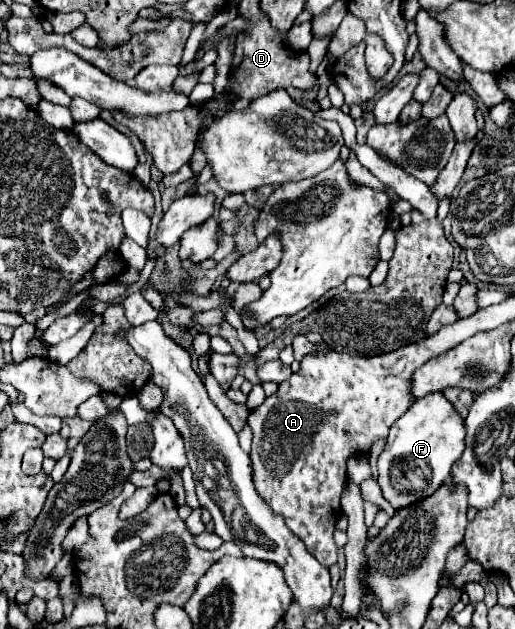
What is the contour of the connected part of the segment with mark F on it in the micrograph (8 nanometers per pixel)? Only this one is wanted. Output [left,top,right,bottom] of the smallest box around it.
[379,393,465,507]

